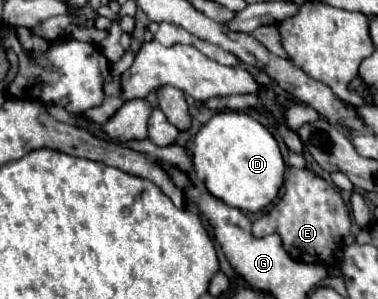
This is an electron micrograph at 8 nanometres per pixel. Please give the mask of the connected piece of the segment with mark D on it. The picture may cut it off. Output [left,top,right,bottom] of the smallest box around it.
[194,111,286,213]

